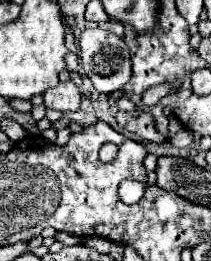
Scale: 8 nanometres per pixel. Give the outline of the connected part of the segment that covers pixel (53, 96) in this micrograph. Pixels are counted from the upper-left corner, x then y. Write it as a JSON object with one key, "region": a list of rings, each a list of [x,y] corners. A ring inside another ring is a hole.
{"region":[[[68,69],[60,73],[58,87],[48,89],[48,93],[44,93],[44,105],[48,109],[58,109],[62,113],[76,111],[80,107],[80,101],[82,101],[82,95],[78,91],[78,85],[72,81]]]}

